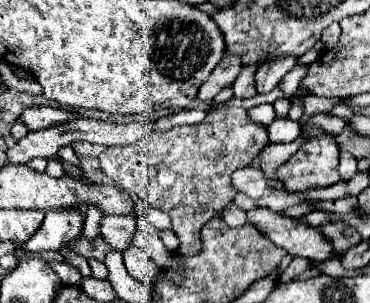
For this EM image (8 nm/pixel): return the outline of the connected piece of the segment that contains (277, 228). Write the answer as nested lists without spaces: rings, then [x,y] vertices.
[[[252,209],[248,211],[248,221],[264,231],[266,237],[282,247],[292,257],[308,257],[314,261],[326,261],[332,255],[332,245],[322,237],[318,227],[298,223],[298,219],[282,217],[270,209]]]

